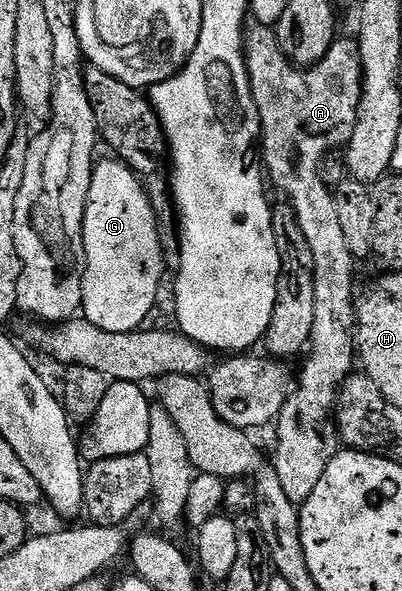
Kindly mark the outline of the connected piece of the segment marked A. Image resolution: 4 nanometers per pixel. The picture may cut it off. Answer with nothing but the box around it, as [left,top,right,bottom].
[244,25,364,505]

